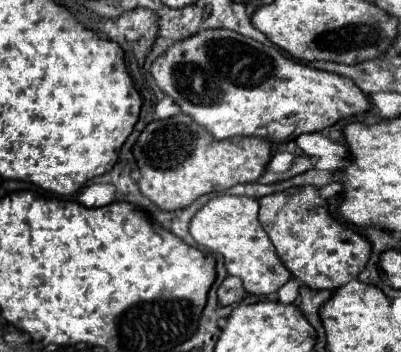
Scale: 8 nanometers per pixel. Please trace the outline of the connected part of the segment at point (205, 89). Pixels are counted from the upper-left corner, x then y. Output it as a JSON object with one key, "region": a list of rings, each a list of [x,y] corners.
{"region":[[[222,28],[200,30],[188,40],[178,40],[176,44],[170,44],[168,50],[152,62],[150,74],[154,78],[154,84],[164,92],[164,96],[172,98],[174,104],[180,106],[182,114],[192,116],[192,120],[204,126],[208,134],[216,140],[226,140],[232,136],[270,138],[270,132],[266,130],[270,122],[294,126],[290,138],[298,138],[304,132],[320,132],[342,118],[350,118],[370,108],[366,94],[352,80],[298,64],[282,56],[276,46],[266,46],[238,32]]]}

